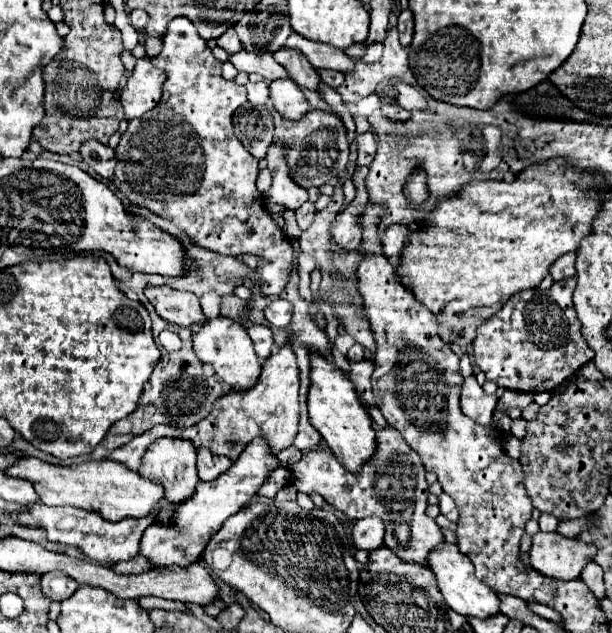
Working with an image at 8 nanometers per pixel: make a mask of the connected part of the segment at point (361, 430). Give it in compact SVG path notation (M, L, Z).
M311 354L311 384L307 394L309 424L321 434L335 458L351 472L357 472L365 458L371 458L375 452L375 430L371 428L373 420L367 414L367 408L361 404L359 394L355 392L351 380L341 372L331 360L321 354Z

